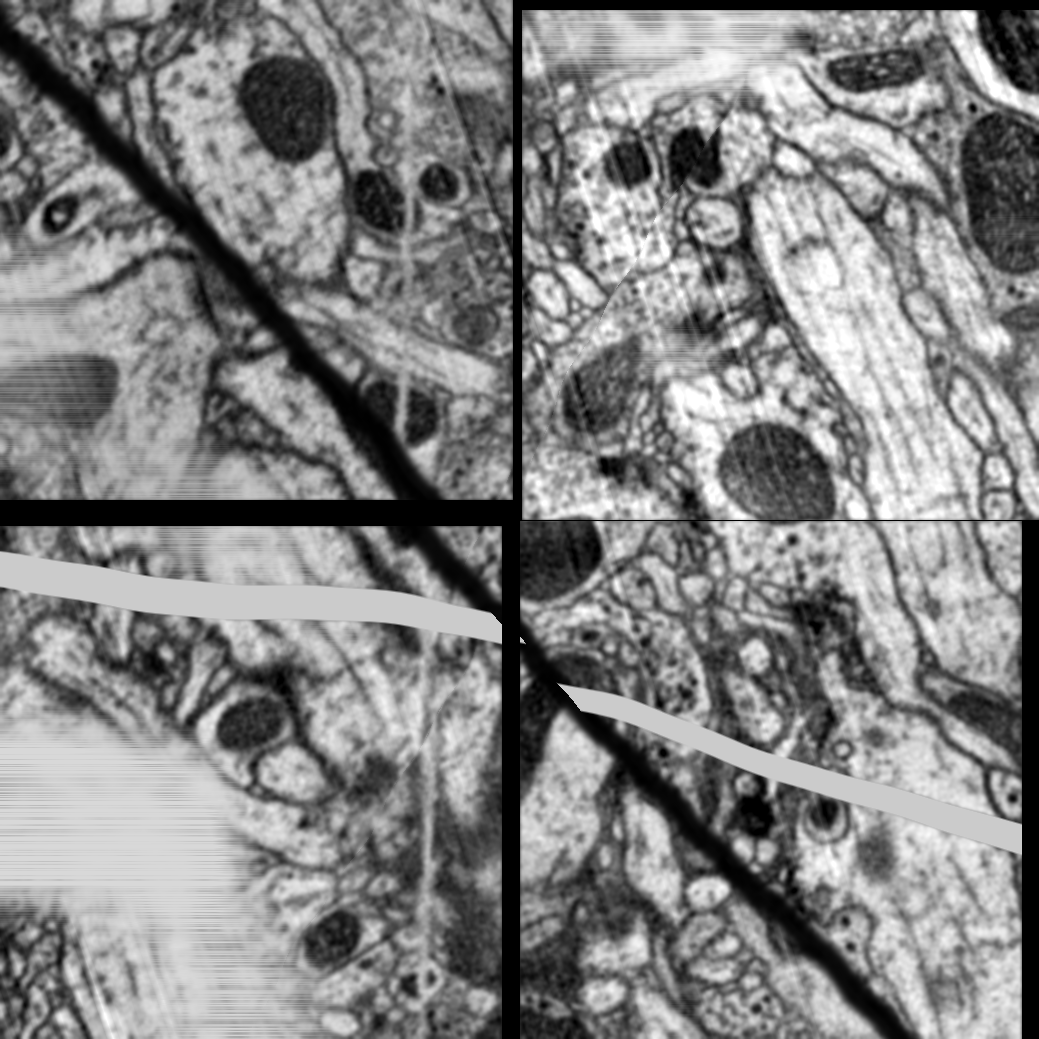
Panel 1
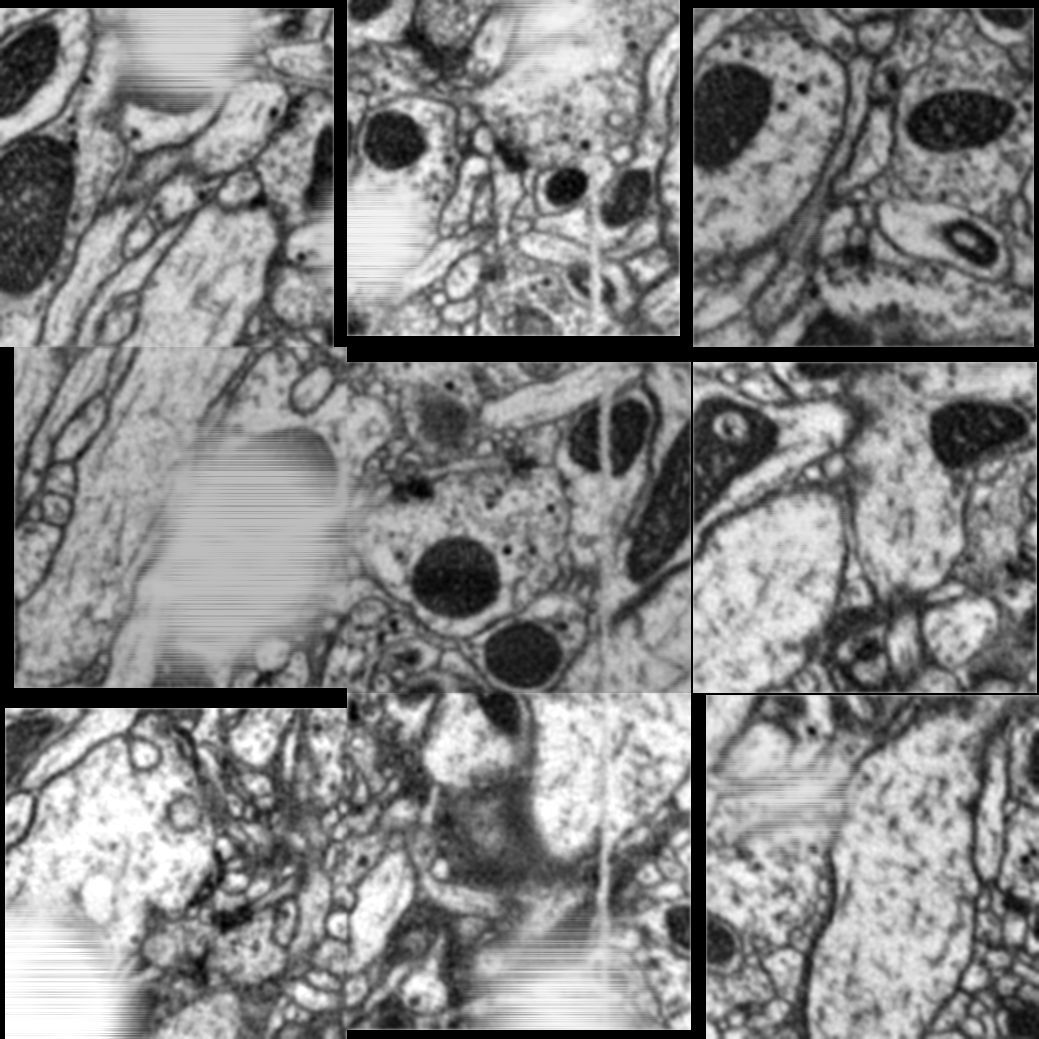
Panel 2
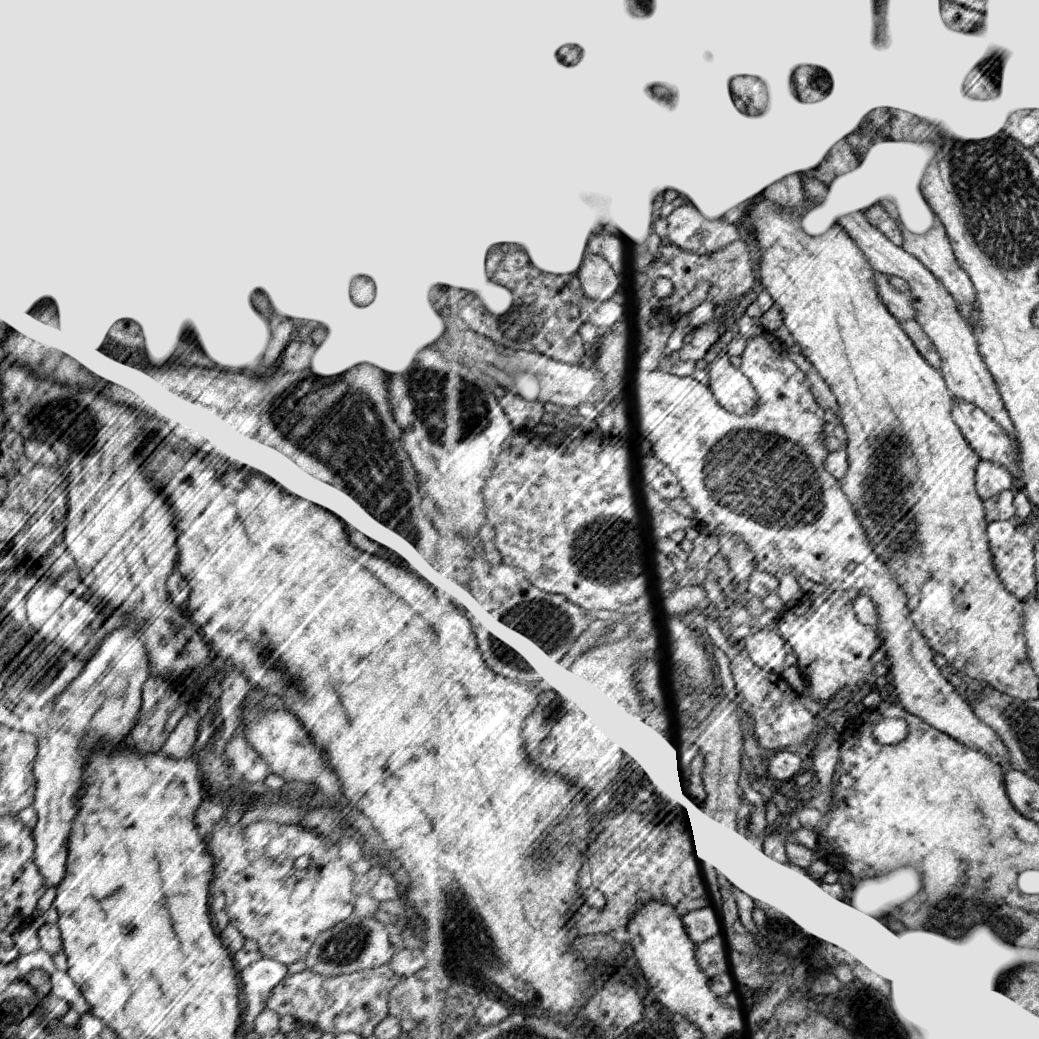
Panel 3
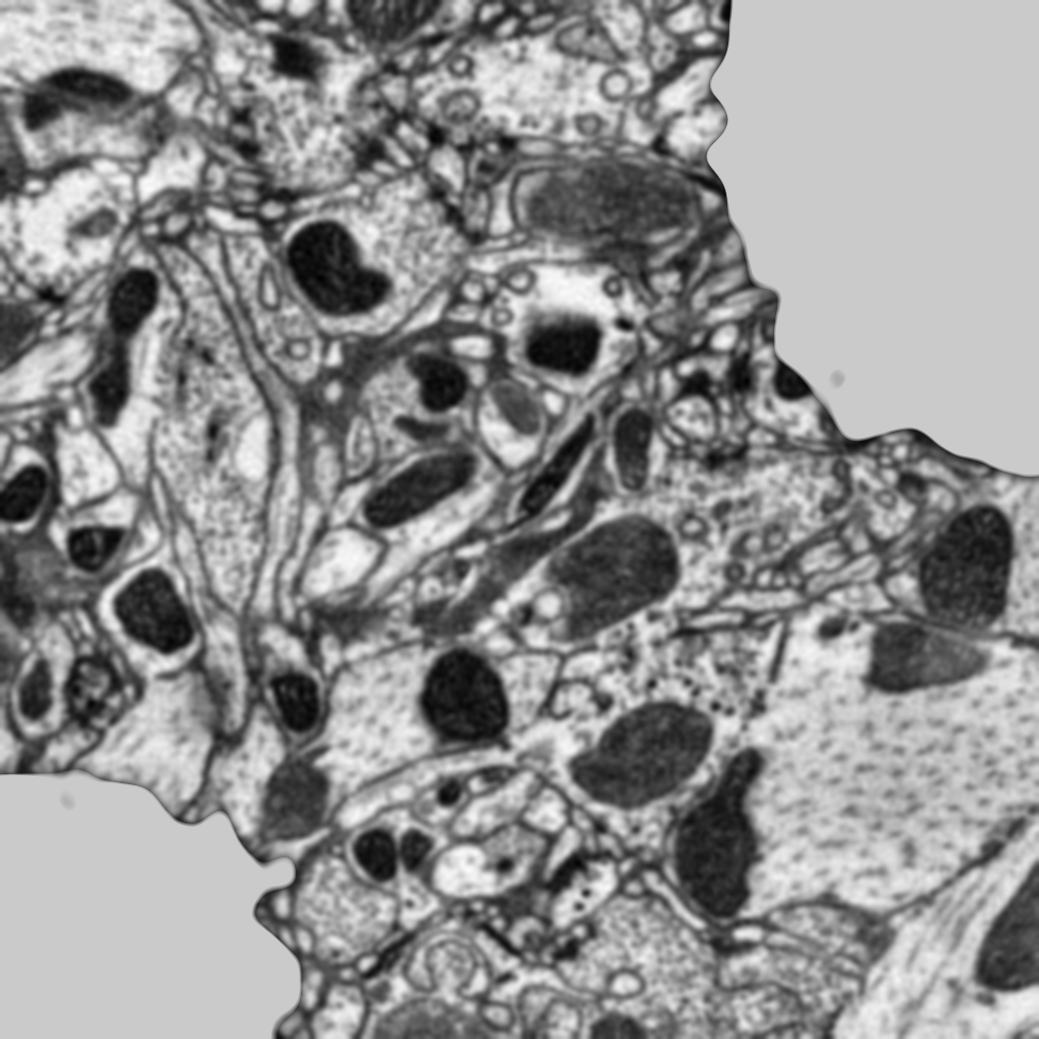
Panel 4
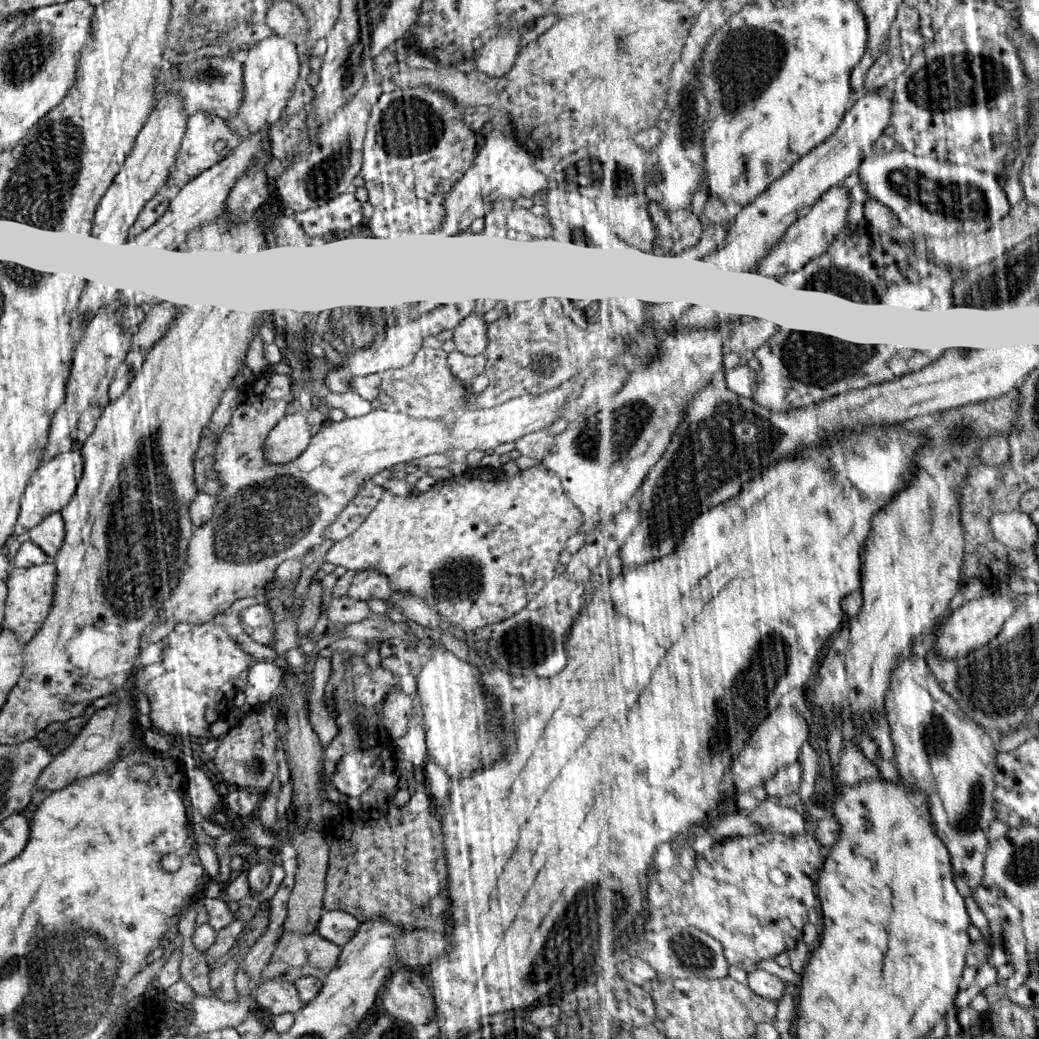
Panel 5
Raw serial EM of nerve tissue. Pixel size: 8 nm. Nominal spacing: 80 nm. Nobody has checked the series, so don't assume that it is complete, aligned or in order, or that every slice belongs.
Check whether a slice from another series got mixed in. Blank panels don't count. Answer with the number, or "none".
4

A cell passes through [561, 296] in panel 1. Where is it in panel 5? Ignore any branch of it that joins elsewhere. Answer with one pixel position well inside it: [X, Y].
[470, 334]

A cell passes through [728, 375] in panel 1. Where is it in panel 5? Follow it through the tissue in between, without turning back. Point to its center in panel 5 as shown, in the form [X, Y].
[289, 436]

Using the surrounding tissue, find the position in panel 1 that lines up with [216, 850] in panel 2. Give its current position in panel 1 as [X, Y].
[788, 857]

